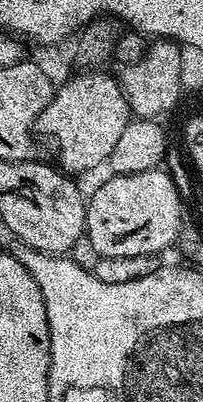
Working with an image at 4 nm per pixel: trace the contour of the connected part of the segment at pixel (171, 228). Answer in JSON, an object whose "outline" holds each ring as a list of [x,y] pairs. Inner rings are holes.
{"outline":[[[160,167],[136,173],[120,173],[108,178],[104,185],[96,187],[92,197],[90,194],[86,198],[86,244],[91,245],[99,257],[162,254],[163,249],[171,249],[185,224],[185,201],[167,169]]]}

